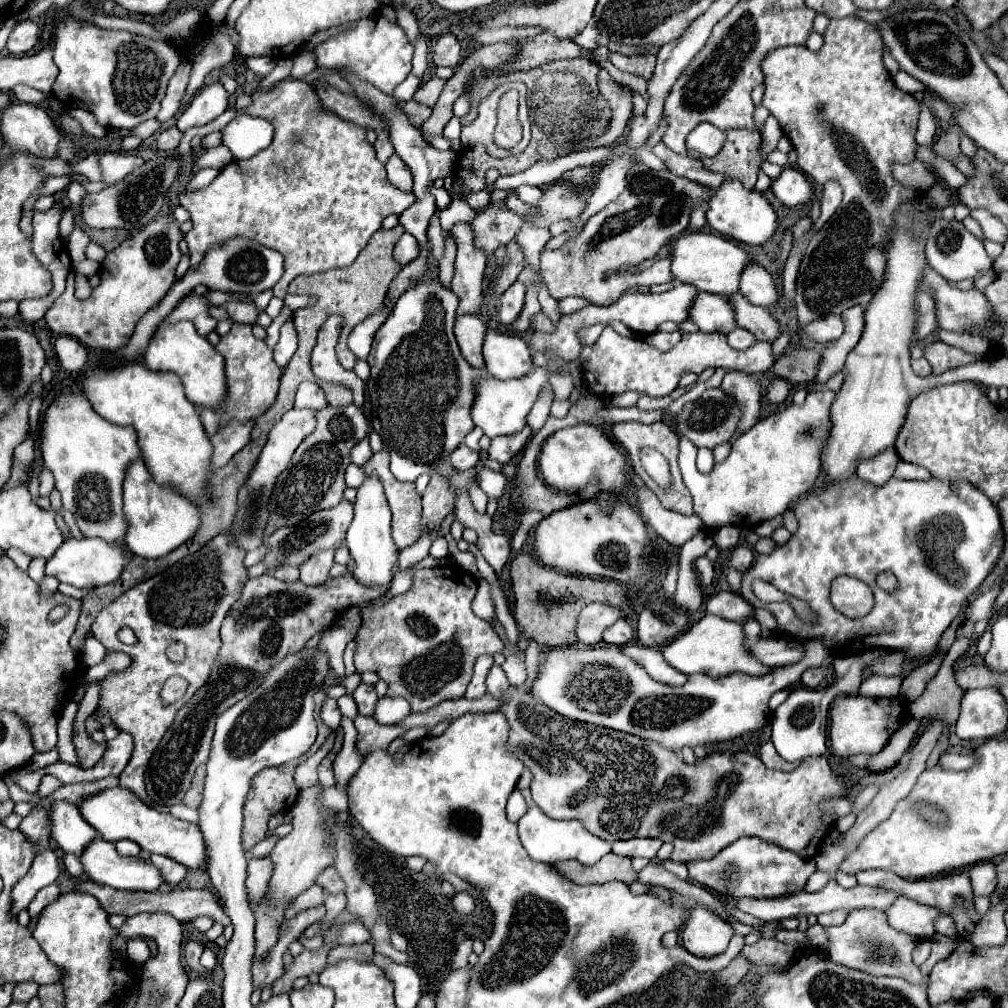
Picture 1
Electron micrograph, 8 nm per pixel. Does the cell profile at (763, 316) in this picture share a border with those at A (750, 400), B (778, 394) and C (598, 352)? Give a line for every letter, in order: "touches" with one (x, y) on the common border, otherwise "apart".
A: apart
B: apart
C: touches (764, 341)

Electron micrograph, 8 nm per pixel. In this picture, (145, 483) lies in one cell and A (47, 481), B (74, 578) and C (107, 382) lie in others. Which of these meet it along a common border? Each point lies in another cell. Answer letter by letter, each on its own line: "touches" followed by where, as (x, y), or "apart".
A: apart
B: touches (128, 547)
C: touches (164, 486)

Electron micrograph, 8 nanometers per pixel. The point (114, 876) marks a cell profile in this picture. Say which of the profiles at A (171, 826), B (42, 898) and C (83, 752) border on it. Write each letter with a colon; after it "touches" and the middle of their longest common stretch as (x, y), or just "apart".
A: touches (106, 839)
B: apart
C: apart

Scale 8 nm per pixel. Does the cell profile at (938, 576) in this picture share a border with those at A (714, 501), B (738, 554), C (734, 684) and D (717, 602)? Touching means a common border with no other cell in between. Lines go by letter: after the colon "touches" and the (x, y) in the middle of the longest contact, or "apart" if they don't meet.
A: touches (798, 498)
B: touches (751, 564)
C: touches (822, 645)
D: touches (746, 601)

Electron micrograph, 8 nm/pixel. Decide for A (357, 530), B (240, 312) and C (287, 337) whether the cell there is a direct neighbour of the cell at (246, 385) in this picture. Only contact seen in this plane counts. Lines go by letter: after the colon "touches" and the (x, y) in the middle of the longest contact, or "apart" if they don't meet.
A: apart
B: touches (242, 322)
C: touches (275, 361)

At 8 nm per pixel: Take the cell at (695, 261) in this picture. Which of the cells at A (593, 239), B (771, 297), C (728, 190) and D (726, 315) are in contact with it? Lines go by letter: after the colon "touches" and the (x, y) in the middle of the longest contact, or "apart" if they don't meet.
A: touches (671, 269)
B: touches (742, 275)
C: touches (724, 236)
D: touches (714, 293)

